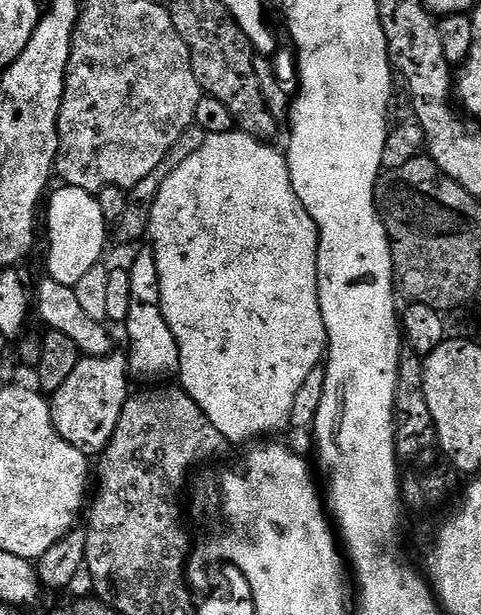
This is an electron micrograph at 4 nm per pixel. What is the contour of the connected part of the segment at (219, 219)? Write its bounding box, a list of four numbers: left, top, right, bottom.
[148,131,329,442]

